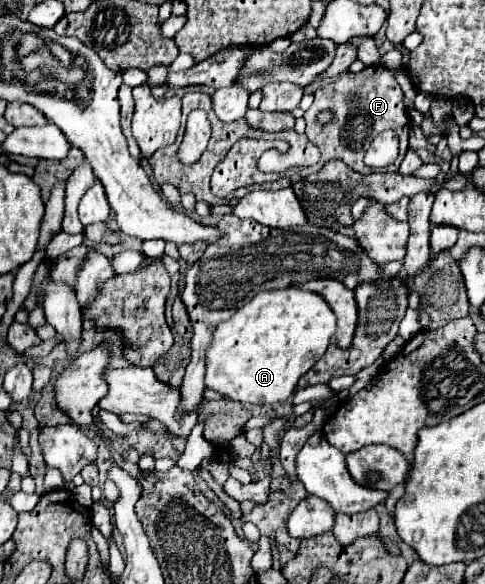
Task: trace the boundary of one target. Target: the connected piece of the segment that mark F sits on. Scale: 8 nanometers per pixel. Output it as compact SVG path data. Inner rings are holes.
M367 66L359 74L345 72L335 82L329 82L329 84L321 86L319 90L315 90L313 96L315 96L315 102L305 112L305 122L307 122L305 134L319 148L321 160L311 168L295 168L295 170L291 170L293 174L307 176L311 172L321 170L323 164L327 164L329 160L341 160L355 172L371 174L375 170L367 168L363 164L363 156L365 156L371 140L383 130L395 130L399 134L399 140L401 140L399 160L403 160L403 156L407 152L407 132L411 128L411 122L409 122L407 110L403 106L403 90L389 70L385 70L383 66ZM323 110L333 112L333 120L327 124L321 124L317 120L317 116ZM339 114L343 114L343 118L339 118Z

